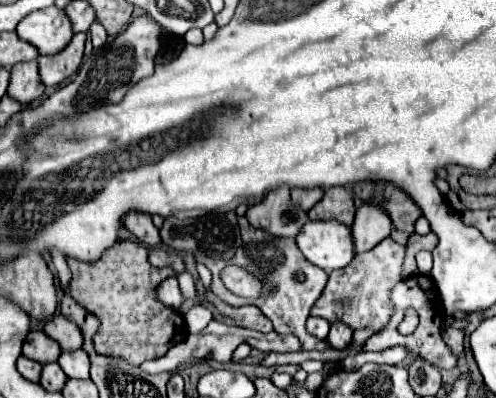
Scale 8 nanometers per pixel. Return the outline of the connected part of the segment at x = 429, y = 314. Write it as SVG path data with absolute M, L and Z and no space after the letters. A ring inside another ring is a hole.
M426 275L406 277L406 279L402 279L396 287L392 287L390 299L392 299L392 303L394 303L394 315L390 317L388 325L386 325L380 333L372 335L360 349L362 349L362 351L382 351L382 349L386 349L386 347L406 345L412 355L416 355L416 357L426 357L432 365L438 365L438 369L454 369L458 359L456 359L456 355L452 353L452 349L444 343L442 333L440 333L440 329L442 329L442 319L444 319L444 309L442 309L442 301L440 301L440 297L438 297L438 289L434 289L434 281L430 281L430 277L426 277ZM406 307L414 307L414 309L418 311L418 317L420 317L420 323L418 323L418 327L416 327L416 331L414 331L412 335L400 335L398 329L396 329L398 323L400 323L402 317L404 317L404 309L406 309Z

